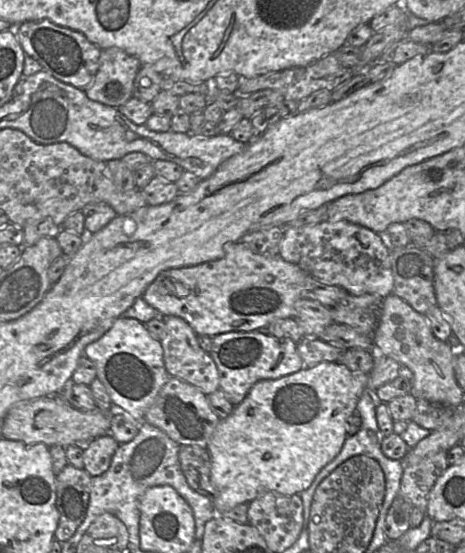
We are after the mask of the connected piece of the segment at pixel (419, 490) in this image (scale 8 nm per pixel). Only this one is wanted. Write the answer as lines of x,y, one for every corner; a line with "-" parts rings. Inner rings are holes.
446,451
423,458
415,465
405,465
399,494
426,514
430,491
448,466

